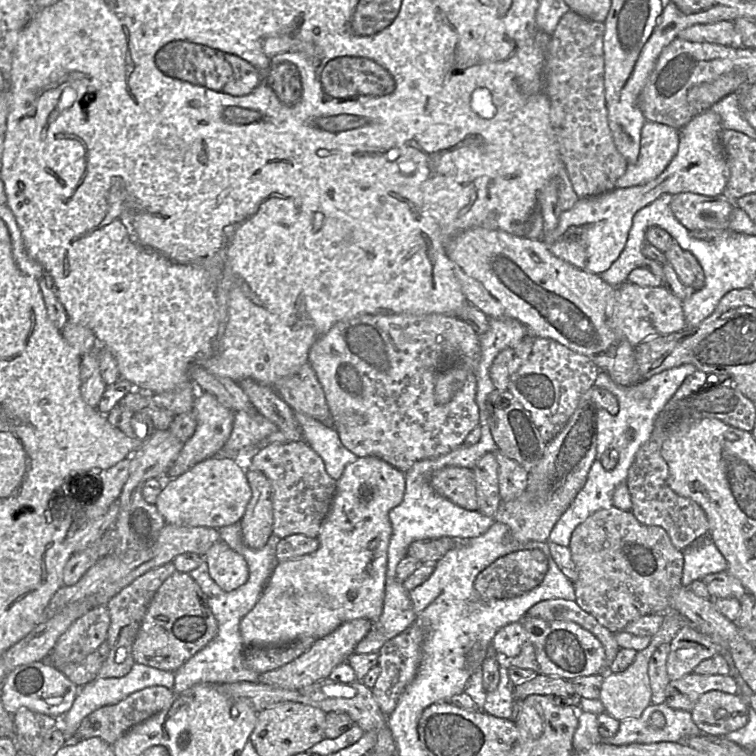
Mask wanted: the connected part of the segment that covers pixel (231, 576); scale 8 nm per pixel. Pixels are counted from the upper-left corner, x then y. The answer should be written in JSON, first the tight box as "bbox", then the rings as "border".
{"bbox":[204,540,249,592],"border":[[[219,540],[204,555],[211,578],[225,592],[231,592],[245,584],[249,570],[245,558],[226,542]]]}

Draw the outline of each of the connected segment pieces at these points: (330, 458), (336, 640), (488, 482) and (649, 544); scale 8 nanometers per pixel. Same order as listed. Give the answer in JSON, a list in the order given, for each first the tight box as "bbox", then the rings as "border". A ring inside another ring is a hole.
[{"bbox":[294,412,358,481],"border":[[[294,412],[294,415],[300,424],[303,440],[321,457],[329,476],[338,481],[345,467],[358,457],[342,444],[334,427],[301,412]]]},{"bbox":[259,618,373,689],"border":[[[366,618],[344,622],[334,631],[317,640],[308,651],[298,658],[276,670],[259,674],[259,682],[284,689],[300,689],[327,678],[336,666],[347,662],[348,658],[355,653],[356,646],[369,633],[372,626],[373,623]]]},{"bbox":[472,453,501,517],"border":[[[486,453],[472,469],[478,510],[487,517],[495,516],[501,502],[498,482],[498,464],[494,453]]]},{"bbox":[568,506,682,633],"border":[[[615,506],[596,511],[574,529],[568,548],[578,573],[573,583],[575,602],[613,633],[623,631],[629,622],[641,616],[664,613],[670,609],[670,597],[681,586],[682,551],[674,547],[662,527],[640,523],[631,511]]]}]

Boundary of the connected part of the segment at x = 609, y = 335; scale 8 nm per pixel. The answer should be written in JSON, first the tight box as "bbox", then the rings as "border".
{"bbox":[447,227,641,387],"border":[[[475,227],[448,241],[447,255],[454,266],[468,303],[488,318],[513,318],[524,324],[533,338],[552,339],[571,351],[588,357],[613,382],[630,387],[641,382],[634,347],[611,329],[607,316],[617,287],[607,284],[599,275],[578,269],[554,256],[543,239],[520,237],[499,230]]]}

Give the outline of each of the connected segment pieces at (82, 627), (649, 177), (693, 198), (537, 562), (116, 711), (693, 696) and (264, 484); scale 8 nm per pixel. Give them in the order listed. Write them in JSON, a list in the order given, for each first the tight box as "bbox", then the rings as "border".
[{"bbox":[46,605,110,668],"border":[[[106,605],[89,610],[58,638],[46,660],[56,668],[81,662],[106,640],[109,626],[110,615]]]},{"bbox":[615,121,679,188],"border":[[[646,121],[641,131],[640,152],[634,164],[627,164],[615,188],[644,185],[657,178],[677,153],[679,130],[657,122]]]},{"bbox":[670,192,735,231],"border":[[[692,192],[673,195],[670,203],[675,218],[689,231],[729,229],[735,200],[725,194],[707,196]]]},{"bbox":[474,549,548,599],"border":[[[539,549],[521,550],[500,557],[478,574],[474,582],[477,599],[508,599],[523,595],[537,587],[548,570],[548,560]]]},{"bbox":[69,686,177,745],"border":[[[151,686],[136,691],[116,704],[103,706],[90,713],[81,721],[73,738],[69,741],[80,741],[97,737],[109,745],[113,745],[135,725],[169,707],[177,695],[173,689],[165,686]]]},{"bbox":[665,672,738,712],"border":[[[692,672],[670,681],[666,688],[665,703],[673,709],[690,712],[699,697],[711,690],[736,694],[738,684],[730,675],[703,675]]]},{"bbox":[240,470,273,549],"border":[[[246,470],[252,491],[251,499],[240,520],[243,542],[252,549],[263,548],[273,529],[272,485],[260,471]]]}]

